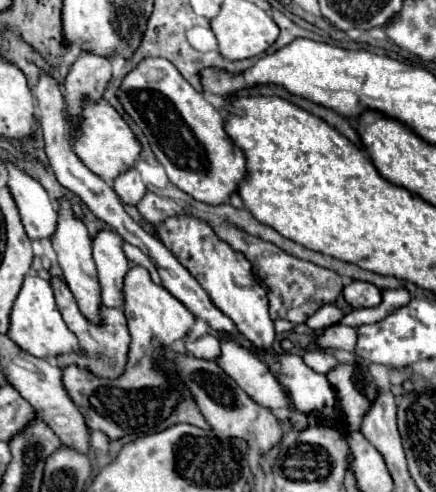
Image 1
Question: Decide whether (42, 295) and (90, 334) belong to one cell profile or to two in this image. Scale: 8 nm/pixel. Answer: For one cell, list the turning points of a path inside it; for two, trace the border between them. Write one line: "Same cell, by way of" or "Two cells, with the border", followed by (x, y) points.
Two cells, with the border (48, 277), (54, 292), (56, 305), (68, 329), (76, 334), (79, 346)

